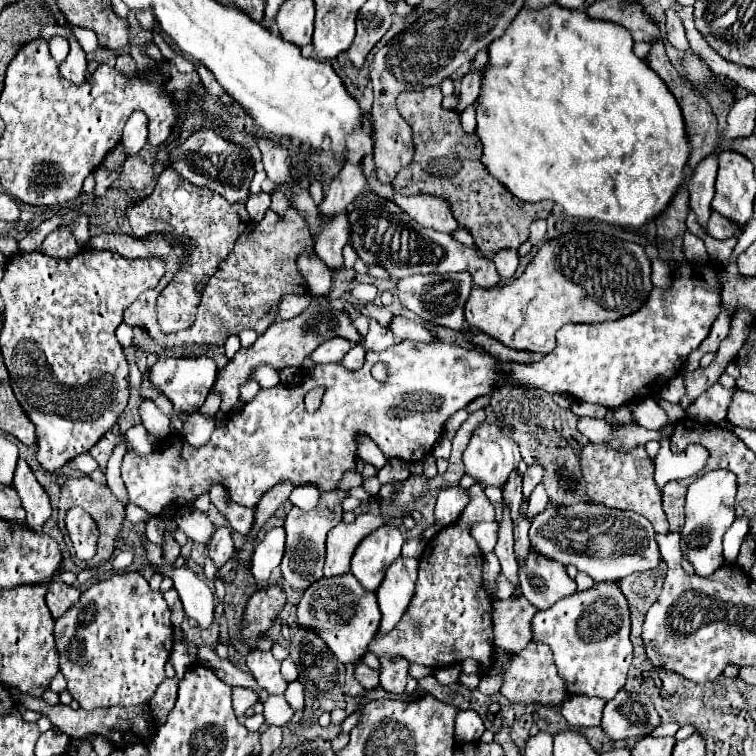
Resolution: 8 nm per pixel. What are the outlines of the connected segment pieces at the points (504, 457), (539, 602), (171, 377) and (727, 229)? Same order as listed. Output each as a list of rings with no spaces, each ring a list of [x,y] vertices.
[[[494,422],[478,424],[464,452],[466,474],[486,486],[498,488],[506,484],[508,474],[518,468],[520,460],[522,456],[516,442],[508,438]]]
[[[532,548],[524,564],[518,564],[518,580],[522,594],[528,598],[528,602],[538,606],[538,610],[546,610],[560,598],[576,592],[576,584],[572,578],[568,578],[564,566]]]
[[[200,356],[200,358],[160,358],[150,368],[148,380],[160,394],[164,394],[174,404],[174,412],[178,416],[186,416],[186,414],[196,412],[204,404],[210,388],[214,386],[216,372],[218,370],[216,370],[214,360],[210,360],[206,356]]]
[[[712,212],[708,222],[704,224],[704,232],[716,240],[724,240],[724,238],[730,238],[736,234],[736,230],[732,228],[730,222],[726,222],[726,218],[722,214],[716,214]]]

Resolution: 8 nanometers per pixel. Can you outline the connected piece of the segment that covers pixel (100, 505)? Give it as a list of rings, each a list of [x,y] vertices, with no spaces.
[[[82,476],[82,478],[68,478],[68,480],[62,484],[60,502],[58,502],[58,525],[64,535],[64,542],[70,551],[72,559],[76,563],[76,556],[64,522],[67,510],[70,506],[80,506],[84,512],[88,512],[88,514],[92,516],[92,520],[96,522],[98,530],[100,530],[100,536],[98,536],[98,550],[96,550],[94,558],[92,558],[91,561],[87,561],[87,566],[82,568],[96,568],[96,566],[102,566],[102,564],[112,556],[112,552],[114,552],[114,542],[116,542],[116,538],[120,536],[122,520],[124,520],[124,504],[110,492],[110,488],[102,488],[102,486],[94,484],[88,476]]]

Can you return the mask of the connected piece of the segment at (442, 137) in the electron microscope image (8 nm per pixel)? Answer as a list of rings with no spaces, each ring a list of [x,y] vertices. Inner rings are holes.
[[[438,86],[400,94],[398,112],[412,126],[414,158],[410,166],[396,174],[392,182],[394,190],[402,196],[432,194],[444,198],[450,204],[456,222],[472,234],[476,246],[488,258],[504,248],[520,248],[528,240],[530,224],[534,220],[546,218],[552,202],[520,202],[494,178],[488,178],[488,172],[484,172],[480,162],[480,140],[476,134],[462,132],[460,116],[456,116],[454,110],[442,108],[442,92]]]

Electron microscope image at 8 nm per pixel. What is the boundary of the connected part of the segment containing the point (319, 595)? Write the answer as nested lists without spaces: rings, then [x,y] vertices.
[[[352,574],[336,576],[336,578],[322,578],[314,582],[298,604],[298,622],[310,626],[336,654],[342,664],[356,664],[364,658],[366,646],[376,636],[380,626],[380,610],[376,602],[376,594],[358,586]]]

